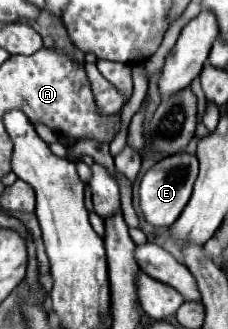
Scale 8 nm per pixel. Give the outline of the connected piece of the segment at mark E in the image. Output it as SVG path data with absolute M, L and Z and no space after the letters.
M177 153L155 163L143 175L141 187L139 187L139 207L141 207L143 219L155 227L169 227L173 221L177 221L177 217L181 215L181 211L185 209L191 197L195 179L197 179L197 157L195 155Z

